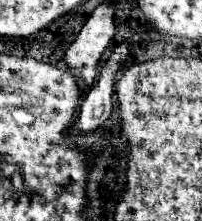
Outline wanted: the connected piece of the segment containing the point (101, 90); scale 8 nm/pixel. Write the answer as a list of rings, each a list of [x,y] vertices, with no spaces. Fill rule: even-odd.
[[[119,43],[113,47],[113,53],[109,55],[105,67],[101,69],[99,79],[93,83],[91,91],[81,103],[79,119],[71,127],[69,135],[77,133],[87,133],[97,129],[103,121],[109,119],[113,111],[113,89],[115,89],[115,75],[123,67],[125,61],[131,59],[131,45],[129,43]]]

